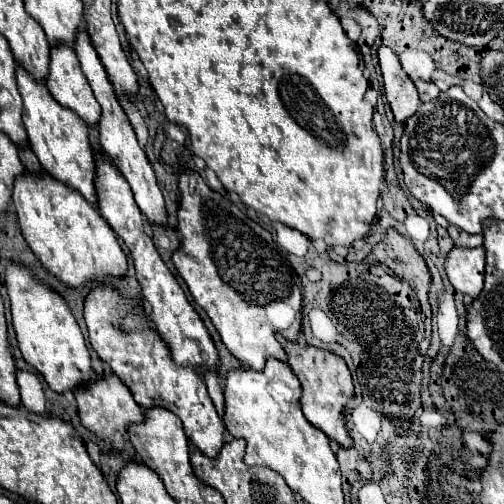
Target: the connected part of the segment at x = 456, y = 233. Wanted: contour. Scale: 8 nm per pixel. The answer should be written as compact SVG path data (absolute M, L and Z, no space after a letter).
M454 225L448 227L448 233L450 233L450 237L452 237L456 247L470 247L472 249L472 247L480 247L482 241L484 241L480 233L472 235L472 233L466 233L466 231L462 231L462 229L454 227Z

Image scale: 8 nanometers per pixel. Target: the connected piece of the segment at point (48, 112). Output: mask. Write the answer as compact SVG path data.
M16 65L18 91L24 101L22 121L28 133L28 141L32 151L36 153L44 171L48 171L58 181L68 187L80 191L86 201L96 207L96 191L94 191L94 153L88 141L88 125L68 107L62 107L46 89L42 81L34 81L32 75L22 65Z

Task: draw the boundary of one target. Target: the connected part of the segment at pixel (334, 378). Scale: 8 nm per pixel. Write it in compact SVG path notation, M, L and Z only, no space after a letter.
M280 339L286 355L288 355L288 365L292 367L292 371L296 373L296 377L302 383L302 411L306 415L306 419L318 427L320 431L324 431L330 439L334 439L338 445L342 447L350 447L352 439L346 431L344 425L344 417L342 417L342 409L348 403L348 399L354 395L354 385L352 385L352 375L344 363L342 357L338 357L332 351L314 347L314 345L304 345L300 347L298 343Z

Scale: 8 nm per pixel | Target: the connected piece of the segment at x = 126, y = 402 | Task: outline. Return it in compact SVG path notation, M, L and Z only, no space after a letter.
M116 375L92 379L92 381L76 387L74 395L78 401L78 415L80 415L82 425L86 429L90 429L92 433L96 433L100 439L112 441L112 445L116 449L124 447L126 427L130 423L144 421L144 413L142 413L140 405L132 399L132 393L128 391L128 387L124 387L124 383L120 383L120 379L116 379Z

